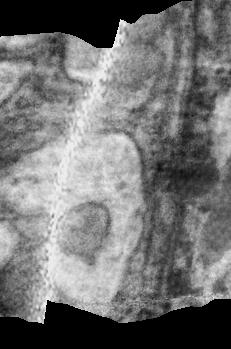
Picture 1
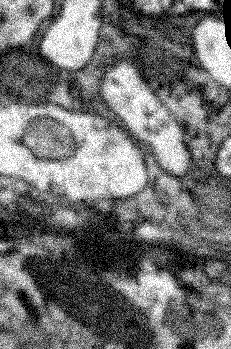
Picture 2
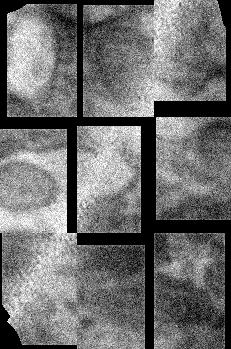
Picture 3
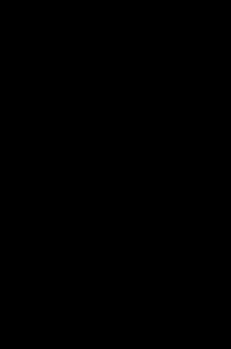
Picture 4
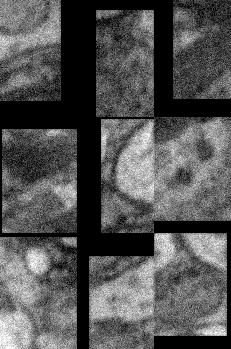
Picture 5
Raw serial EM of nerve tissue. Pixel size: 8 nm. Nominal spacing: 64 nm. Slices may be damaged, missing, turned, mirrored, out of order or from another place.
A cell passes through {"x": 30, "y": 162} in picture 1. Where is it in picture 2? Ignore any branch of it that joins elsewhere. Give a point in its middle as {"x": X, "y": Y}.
{"x": 124, "y": 91}

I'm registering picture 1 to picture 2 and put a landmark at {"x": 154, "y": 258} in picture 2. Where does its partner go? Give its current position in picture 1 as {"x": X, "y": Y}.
{"x": 199, "y": 119}

